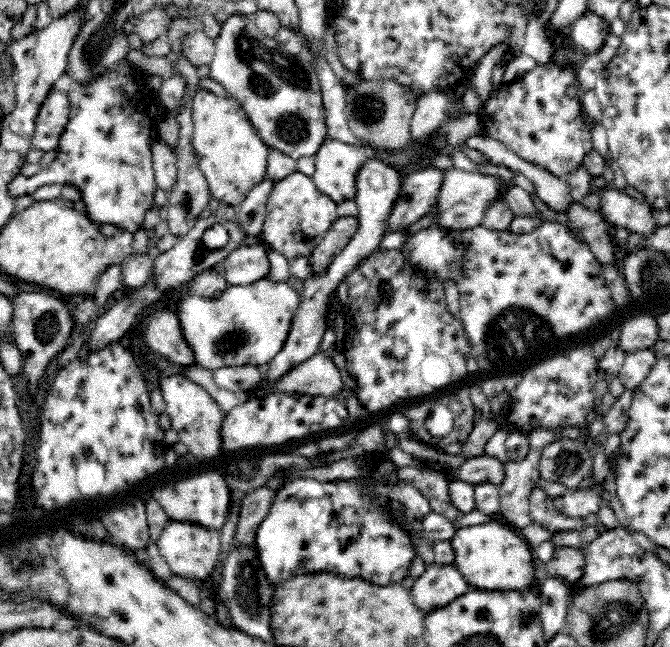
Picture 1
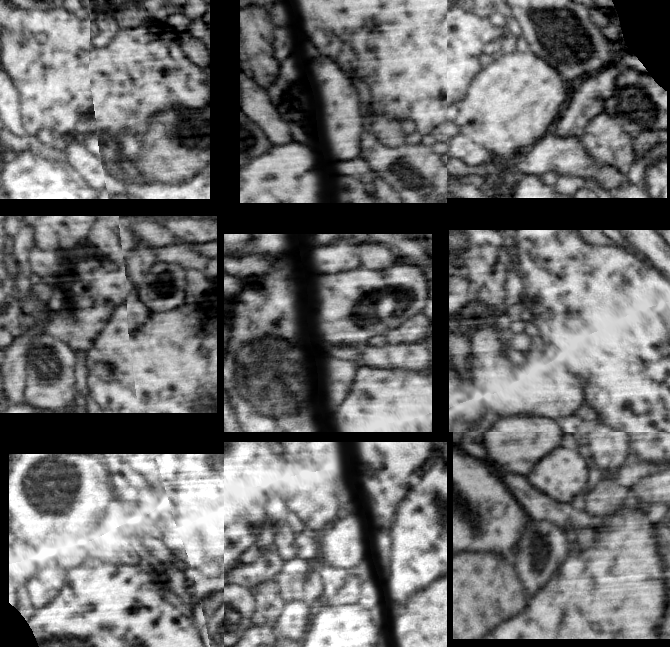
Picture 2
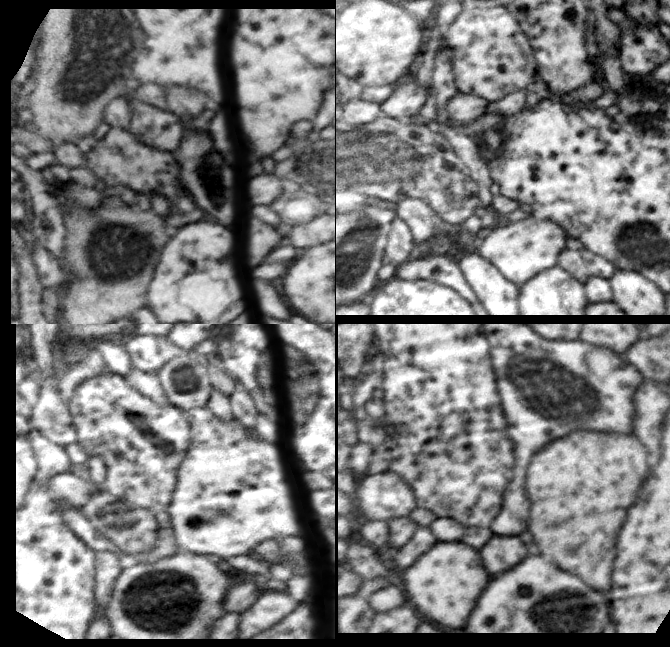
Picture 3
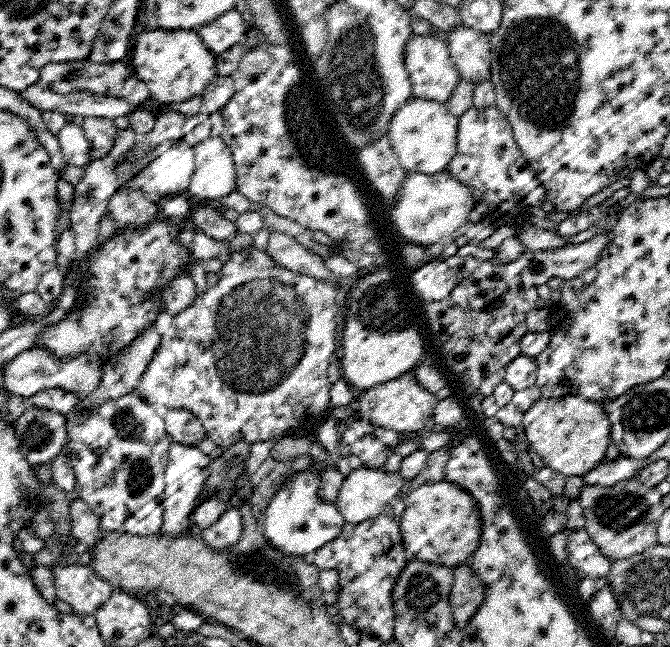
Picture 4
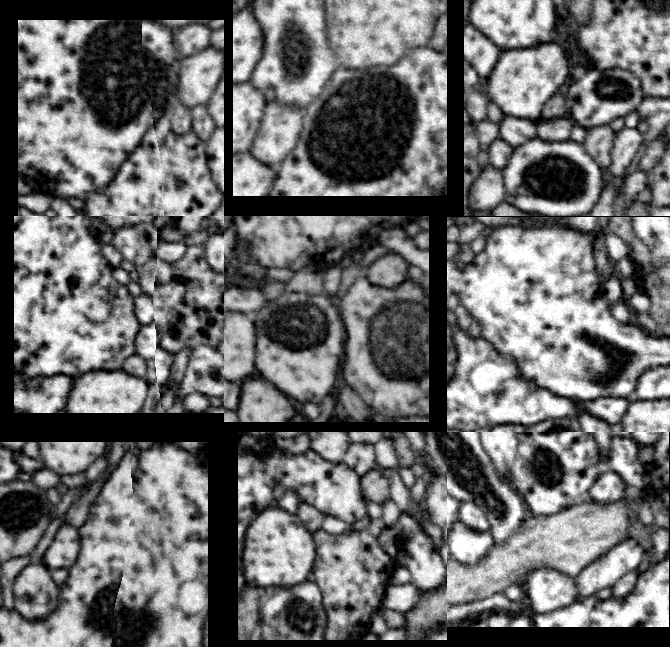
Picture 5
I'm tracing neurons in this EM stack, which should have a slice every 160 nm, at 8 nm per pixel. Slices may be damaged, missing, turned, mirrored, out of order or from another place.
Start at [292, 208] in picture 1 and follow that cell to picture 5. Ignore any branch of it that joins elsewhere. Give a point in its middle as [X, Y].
[262, 411]

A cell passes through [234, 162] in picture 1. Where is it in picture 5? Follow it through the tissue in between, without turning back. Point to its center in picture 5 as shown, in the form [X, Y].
[278, 550]

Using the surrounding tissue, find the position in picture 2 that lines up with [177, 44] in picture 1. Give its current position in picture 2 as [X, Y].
[319, 3]

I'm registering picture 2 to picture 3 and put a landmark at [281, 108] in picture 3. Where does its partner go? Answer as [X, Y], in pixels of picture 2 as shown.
[409, 107]

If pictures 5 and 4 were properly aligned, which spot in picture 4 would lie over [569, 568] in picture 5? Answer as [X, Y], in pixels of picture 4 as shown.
[116, 583]

